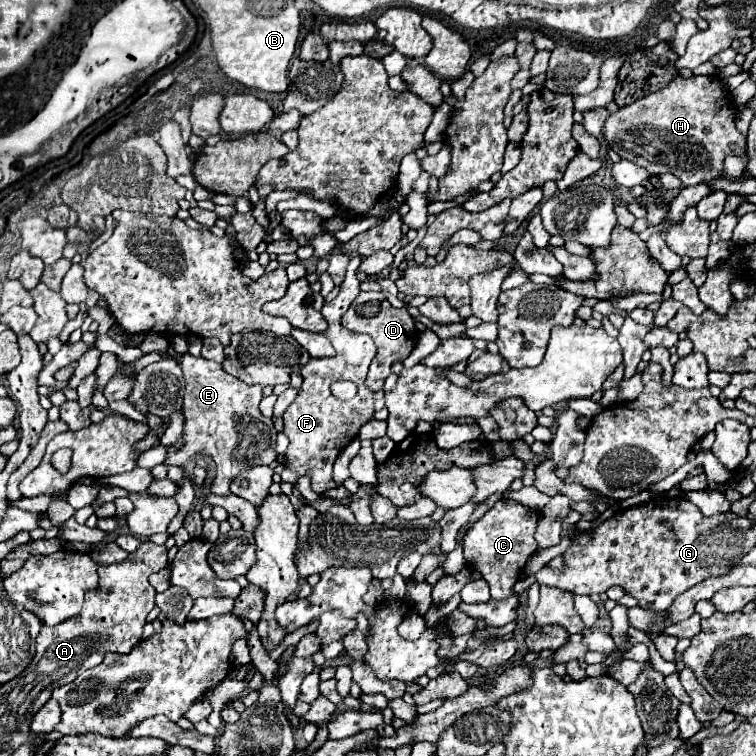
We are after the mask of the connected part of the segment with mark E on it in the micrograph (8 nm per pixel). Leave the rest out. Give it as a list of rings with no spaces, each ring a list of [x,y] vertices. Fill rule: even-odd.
[[[183,354],[183,360],[181,360],[181,366],[183,366],[183,374],[185,374],[185,406],[183,406],[183,414],[185,414],[185,432],[183,432],[183,438],[185,438],[185,446],[183,446],[183,448],[181,448],[181,450],[173,450],[173,448],[169,448],[169,458],[167,458],[167,462],[165,462],[165,464],[159,464],[159,466],[155,466],[155,468],[153,468],[153,470],[151,470],[151,474],[153,474],[153,478],[165,478],[165,476],[167,476],[167,466],[179,466],[179,467],[181,467],[181,466],[183,466],[183,465],[184,465],[184,464],[185,464],[185,463],[186,463],[186,462],[188,462],[188,460],[189,460],[189,459],[190,459],[190,460],[191,460],[191,459],[193,459],[193,458],[194,458],[194,457],[195,457],[195,456],[196,456],[196,455],[197,455],[197,454],[203,454],[203,456],[209,456],[209,458],[211,458],[211,460],[213,460],[213,462],[215,462],[215,464],[217,464],[217,476],[215,476],[215,482],[213,482],[213,486],[211,486],[211,492],[215,492],[215,494],[219,494],[219,496],[225,496],[225,494],[229,494],[229,484],[231,484],[231,478],[235,478],[235,474],[239,474],[239,470],[243,470],[243,468],[245,468],[245,466],[253,466],[253,464],[255,464],[255,462],[263,462],[263,464],[271,464],[271,462],[273,462],[273,460],[275,460],[275,458],[277,458],[277,454],[275,454],[275,450],[273,450],[273,446],[275,446],[275,442],[277,442],[277,430],[275,430],[275,426],[273,426],[273,420],[271,420],[271,418],[267,418],[267,416],[263,416],[263,414],[261,414],[261,410],[259,410],[259,402],[261,402],[261,398],[263,398],[263,394],[261,394],[261,386],[259,386],[259,384],[255,384],[255,386],[247,386],[247,384],[243,384],[243,382],[239,382],[239,380],[237,380],[237,378],[231,378],[231,376],[229,376],[229,374],[227,374],[227,372],[225,372],[225,370],[223,370],[223,368],[221,368],[221,364],[219,364],[219,362],[213,362],[213,360],[205,360],[205,358],[193,358],[193,356],[191,356],[191,354]],[[219,446],[233,446],[233,448],[231,448],[231,450],[227,450],[227,452],[223,452],[223,454],[221,454],[221,456],[223,456],[223,460],[219,460]],[[239,454],[247,454],[247,456],[251,456],[251,458],[253,458],[253,460],[251,460],[251,462],[253,462],[253,464],[243,464],[243,462],[241,462],[241,460],[239,460]]]

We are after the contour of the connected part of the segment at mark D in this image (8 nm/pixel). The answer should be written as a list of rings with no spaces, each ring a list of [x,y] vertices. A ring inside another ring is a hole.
[[[357,300],[357,302],[353,302],[349,306],[349,310],[343,314],[341,326],[351,332],[369,334],[377,346],[377,354],[369,366],[369,376],[367,376],[367,386],[373,392],[383,388],[385,378],[391,374],[391,364],[397,360],[405,360],[411,354],[411,350],[415,348],[417,338],[419,338],[419,334],[415,330],[415,320],[409,316],[407,308],[393,308],[387,300],[379,300],[379,302]]]

